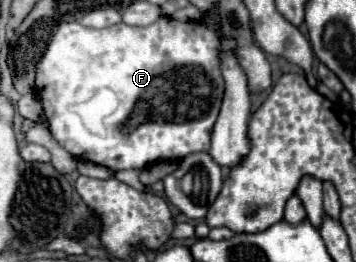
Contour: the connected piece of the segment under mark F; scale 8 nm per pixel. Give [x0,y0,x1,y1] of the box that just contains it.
[35,16,225,172]

